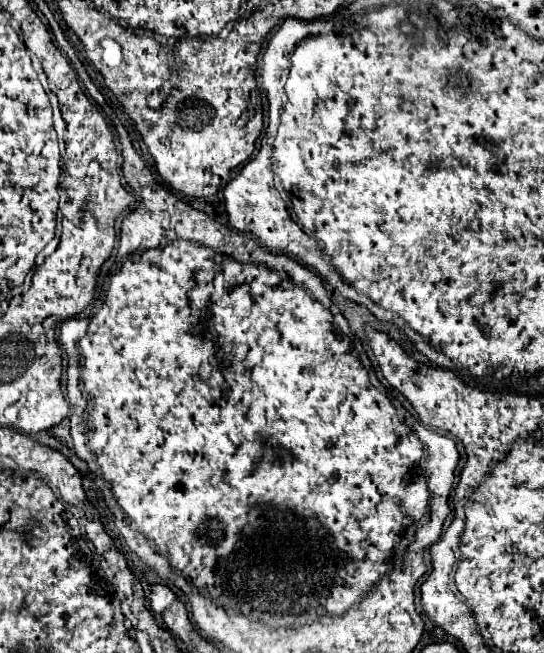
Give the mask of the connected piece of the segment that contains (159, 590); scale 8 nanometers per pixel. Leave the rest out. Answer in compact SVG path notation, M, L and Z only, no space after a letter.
M152 584L150 586L150 608L154 614L162 614L162 610L166 610L172 602L176 600L176 594L164 586L164 584Z

